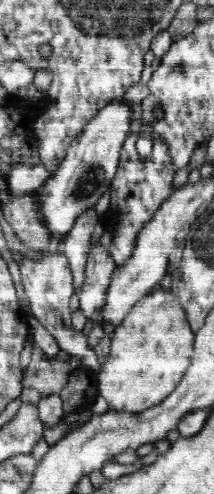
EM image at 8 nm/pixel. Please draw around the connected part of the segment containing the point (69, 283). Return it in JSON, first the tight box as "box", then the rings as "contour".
{"box":[17,248,100,373],"contour":[[[54,248],[50,249],[51,257],[45,256],[35,259],[35,257],[25,257],[17,263],[21,274],[21,283],[27,303],[33,314],[51,332],[54,333],[59,343],[62,354],[77,356],[83,359],[85,366],[98,373],[100,371],[97,355],[90,349],[87,337],[82,332],[76,332],[71,324],[71,297],[74,294],[75,276],[69,264],[69,259],[65,253],[58,253]]]}

